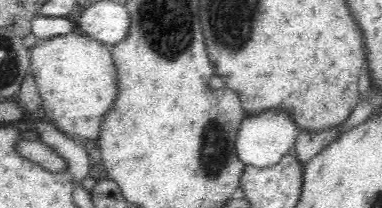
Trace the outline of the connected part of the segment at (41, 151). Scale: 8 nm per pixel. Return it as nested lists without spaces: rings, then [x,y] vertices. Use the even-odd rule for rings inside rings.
[[[22,139],[16,148],[18,148],[20,154],[24,154],[26,158],[41,165],[42,169],[50,173],[60,174],[68,172],[68,160],[58,155],[54,148],[40,140],[30,141]]]

